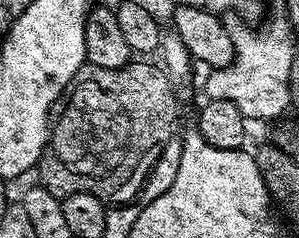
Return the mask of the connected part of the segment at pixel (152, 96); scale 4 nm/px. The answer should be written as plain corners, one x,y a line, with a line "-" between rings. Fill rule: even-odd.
88,63
82,65
65,89
56,110
49,144
39,162
40,185
62,199
76,193
90,193
109,207
132,202
141,192
168,141
178,132
177,97
173,89
175,85
169,80
169,74
158,66
156,69
153,65
130,63
121,69
108,69

